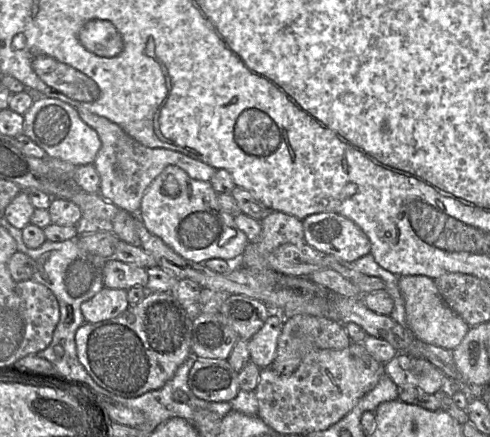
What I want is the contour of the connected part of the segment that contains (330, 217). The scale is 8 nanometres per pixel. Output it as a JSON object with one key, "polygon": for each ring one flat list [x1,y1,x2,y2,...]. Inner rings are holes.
{"polygon":[[320,212,301,220,304,241,315,250,352,263,371,251,371,242,351,219,335,212]]}

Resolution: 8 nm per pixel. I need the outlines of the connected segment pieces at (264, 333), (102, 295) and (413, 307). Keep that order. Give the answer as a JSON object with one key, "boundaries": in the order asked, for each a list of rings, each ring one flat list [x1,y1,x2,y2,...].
{"boundaries":[[[270,314,263,326,248,340,250,361,258,367,269,367,273,362,283,321,282,316]],[[104,287,82,303,81,312,85,322,97,323,121,315,129,306,127,290]],[[423,275,400,276,398,286,404,299,406,327,413,336,421,342,454,350,470,326,445,303,435,281]]]}

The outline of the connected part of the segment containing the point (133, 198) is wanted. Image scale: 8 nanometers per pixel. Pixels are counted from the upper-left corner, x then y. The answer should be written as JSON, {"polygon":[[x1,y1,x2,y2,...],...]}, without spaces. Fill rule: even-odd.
{"polygon":[[75,108,87,125,93,128,101,141,101,148,94,161,94,167,100,178,99,194,108,202,131,214,138,214,142,197,152,181,167,166,176,166,185,171,189,177,209,181,216,169,181,152,150,148,130,137,120,126,103,116,82,108]]}

